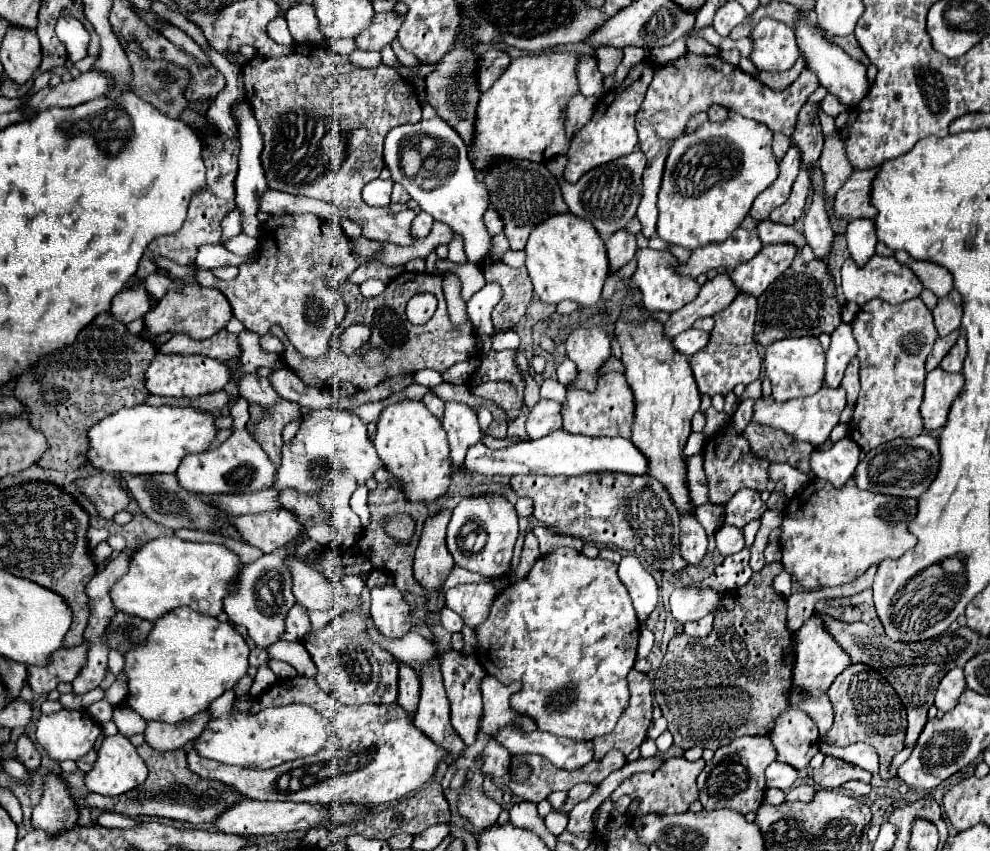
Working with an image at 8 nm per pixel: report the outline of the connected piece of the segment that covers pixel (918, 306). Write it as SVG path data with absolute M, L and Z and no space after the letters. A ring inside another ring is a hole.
M920 298L906 300L904 304L888 304L884 300L870 300L860 308L856 318L852 320L852 334L858 342L858 360L860 360L860 396L852 414L850 422L850 438L864 450L872 450L884 442L890 442L894 438L912 438L924 432L922 428L922 416L920 416L920 404L924 394L924 378L926 378L926 356L930 354L934 342L936 342L936 328L932 322L932 312L926 308L926 304Z

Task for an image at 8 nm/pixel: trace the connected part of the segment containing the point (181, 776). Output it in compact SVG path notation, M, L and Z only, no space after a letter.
M142 744L138 748L138 756L148 764L148 778L142 786L134 788L132 792L126 792L124 796L100 796L100 794L88 794L86 802L90 808L100 808L108 812L118 812L130 818L136 816L160 816L160 818L172 818L182 820L190 824L212 824L228 804L240 802L242 796L236 796L236 792L228 792L224 784L208 782L208 780L196 780L192 772L186 768L186 756L184 750L176 752L152 752L148 744Z

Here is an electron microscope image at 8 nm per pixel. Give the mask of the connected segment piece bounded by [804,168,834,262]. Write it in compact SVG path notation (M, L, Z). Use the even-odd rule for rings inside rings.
M820 168L812 170L812 182L816 184L816 192L812 206L804 218L804 236L808 240L808 246L814 250L816 258L826 262L834 242L834 232L824 208L824 182L820 180Z

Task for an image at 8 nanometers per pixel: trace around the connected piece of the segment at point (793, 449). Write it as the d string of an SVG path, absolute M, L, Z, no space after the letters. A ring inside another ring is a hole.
M750 422L744 430L744 436L748 438L752 452L756 456L768 458L770 462L784 462L790 464L792 468L808 474L810 472L810 454L812 454L812 444L794 440L792 436L784 434L778 428L762 426L756 422Z

